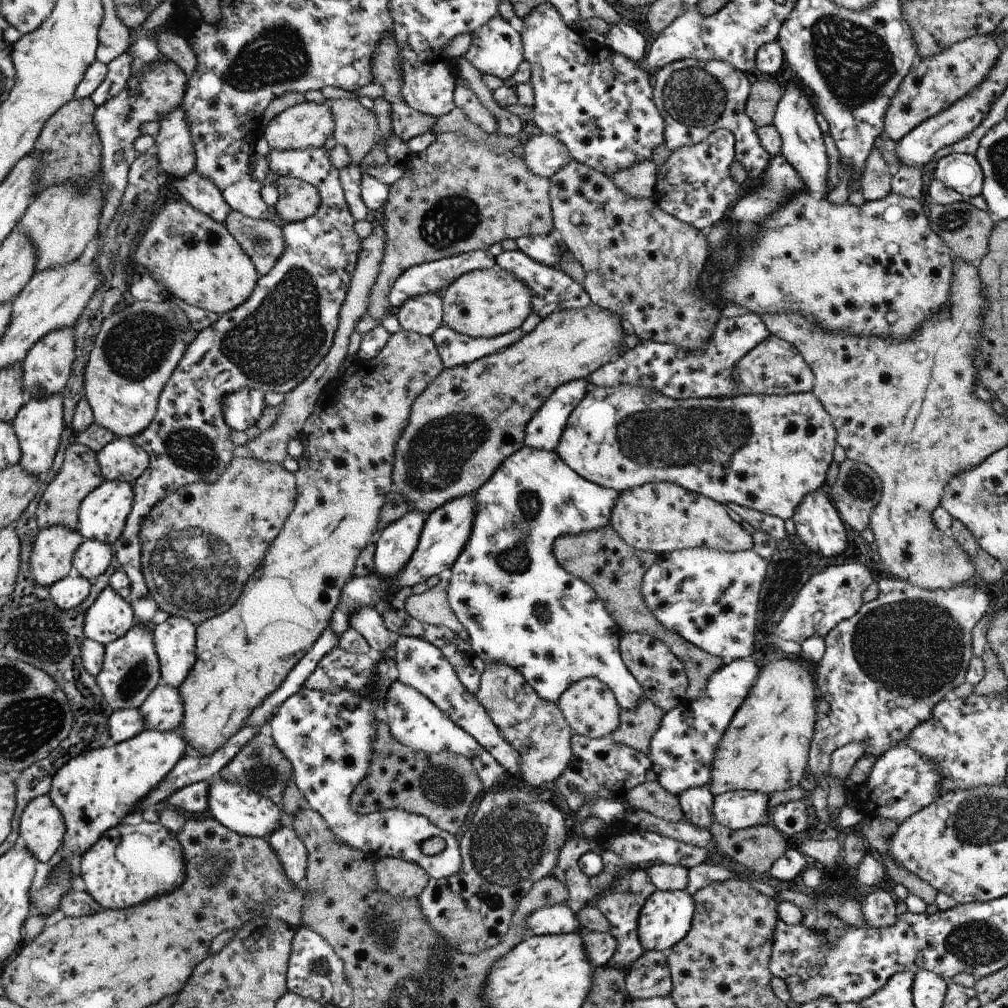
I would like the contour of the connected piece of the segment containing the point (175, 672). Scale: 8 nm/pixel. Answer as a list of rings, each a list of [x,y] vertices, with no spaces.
[[[170,616],[162,624],[154,626],[154,641],[161,664],[161,682],[172,688],[180,688],[188,679],[195,664],[196,625],[182,616]]]

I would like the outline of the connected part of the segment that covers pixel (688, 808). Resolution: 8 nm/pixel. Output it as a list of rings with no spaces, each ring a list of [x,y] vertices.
[[[708,786],[694,787],[685,790],[678,796],[679,806],[683,810],[683,820],[710,829],[715,821],[713,817],[713,794]]]

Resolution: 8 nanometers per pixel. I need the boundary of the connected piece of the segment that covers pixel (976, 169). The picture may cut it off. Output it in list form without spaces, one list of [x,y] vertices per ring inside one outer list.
[[[967,153],[946,155],[936,164],[935,178],[963,195],[964,202],[981,194],[984,177],[976,157]]]

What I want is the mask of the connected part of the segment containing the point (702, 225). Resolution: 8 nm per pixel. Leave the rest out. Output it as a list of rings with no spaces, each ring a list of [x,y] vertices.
[[[720,129],[698,144],[682,146],[670,152],[666,164],[657,168],[657,182],[652,199],[658,208],[700,231],[725,219],[732,206],[745,194],[741,192],[744,184],[736,182],[730,176],[730,168],[735,161],[735,145],[734,134],[730,130]]]

